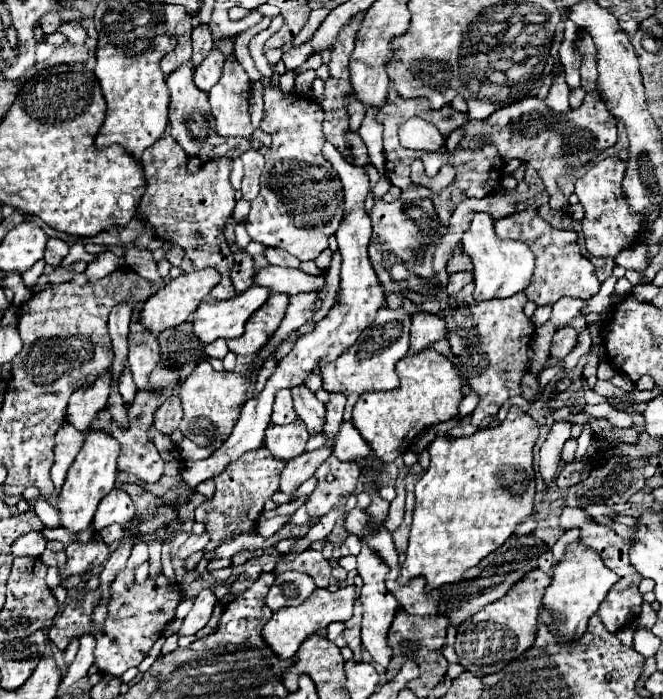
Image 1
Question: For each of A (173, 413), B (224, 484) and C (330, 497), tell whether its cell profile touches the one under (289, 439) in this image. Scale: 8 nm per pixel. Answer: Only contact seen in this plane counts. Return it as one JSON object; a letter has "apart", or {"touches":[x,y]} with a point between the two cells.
{"A":"apart","B":{"touches":[274,456]},"C":"apart"}

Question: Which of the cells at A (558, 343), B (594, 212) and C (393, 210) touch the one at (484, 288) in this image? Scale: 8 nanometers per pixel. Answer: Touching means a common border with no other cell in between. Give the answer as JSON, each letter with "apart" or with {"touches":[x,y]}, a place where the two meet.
{"A":"apart","B":"apart","C":{"touches":[470,220]}}

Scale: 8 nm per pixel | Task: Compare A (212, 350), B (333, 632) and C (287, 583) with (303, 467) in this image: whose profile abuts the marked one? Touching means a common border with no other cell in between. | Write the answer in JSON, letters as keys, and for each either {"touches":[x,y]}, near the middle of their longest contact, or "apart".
{"A":"apart","B":"apart","C":"apart"}

